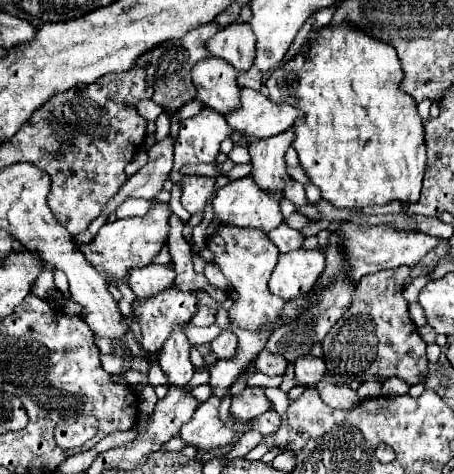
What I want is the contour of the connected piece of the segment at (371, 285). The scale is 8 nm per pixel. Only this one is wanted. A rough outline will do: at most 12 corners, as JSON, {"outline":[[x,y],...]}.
{"outline":[[409,268],[369,274],[323,340],[333,382],[413,386],[425,342]]}

